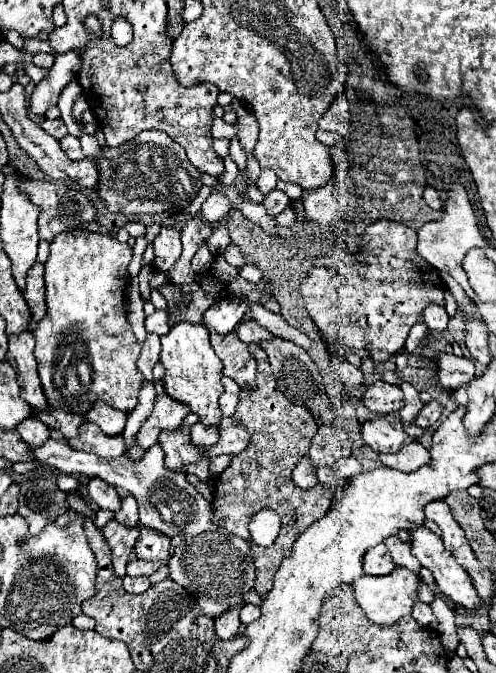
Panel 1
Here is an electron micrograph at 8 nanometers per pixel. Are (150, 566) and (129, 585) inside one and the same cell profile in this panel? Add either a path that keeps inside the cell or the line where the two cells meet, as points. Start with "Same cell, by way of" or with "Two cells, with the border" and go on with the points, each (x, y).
Two cells, with the border (126, 576), (149, 576)

